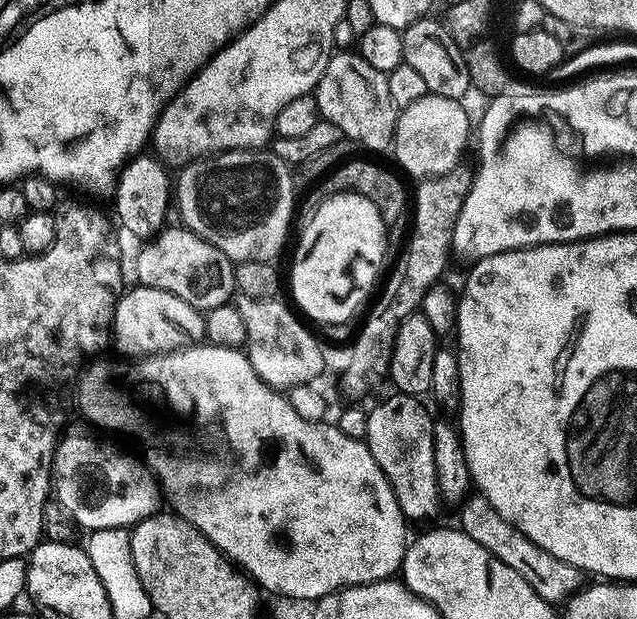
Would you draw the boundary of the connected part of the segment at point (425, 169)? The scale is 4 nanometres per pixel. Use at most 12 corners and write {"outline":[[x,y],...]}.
{"outline":[[430,94],[398,113],[393,157],[408,177],[450,173],[472,128]]}

